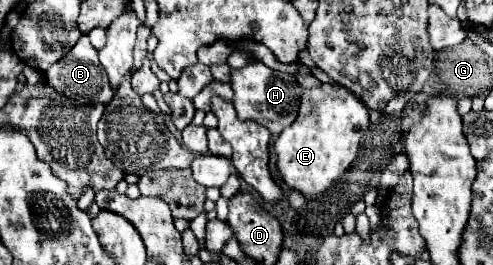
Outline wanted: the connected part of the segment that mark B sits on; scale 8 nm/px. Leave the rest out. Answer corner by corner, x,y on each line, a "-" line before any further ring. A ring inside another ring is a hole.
83,35
77,41
77,45
69,51
69,55
65,55
65,59
59,59
57,63
53,63
53,67
49,67
49,71
45,73
45,83
49,87
53,87
57,93
75,99
79,105
91,105
91,103
107,105
109,99
113,97
113,87
105,75
105,69
99,63
97,51
91,47
87,35

